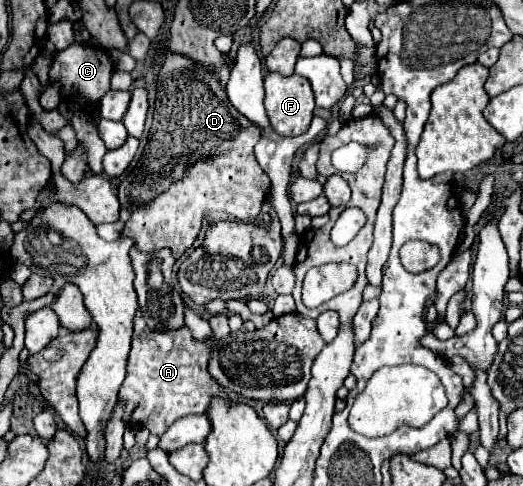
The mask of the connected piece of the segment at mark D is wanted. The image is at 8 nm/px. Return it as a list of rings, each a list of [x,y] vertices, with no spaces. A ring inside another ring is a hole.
[[[167,51],[157,81],[155,115],[147,145],[137,165],[121,179],[117,187],[121,207],[131,213],[121,237],[133,239],[133,245],[139,251],[153,251],[165,241],[165,247],[169,247],[177,259],[193,245],[205,213],[225,211],[229,217],[239,221],[255,219],[263,201],[267,199],[271,185],[267,173],[259,167],[253,155],[253,147],[261,139],[259,131],[261,129],[255,123],[247,121],[247,117],[243,117],[227,101],[227,93],[219,87],[211,73],[207,73],[207,69],[195,67],[195,63],[187,61],[187,57],[179,57],[177,53]]]

